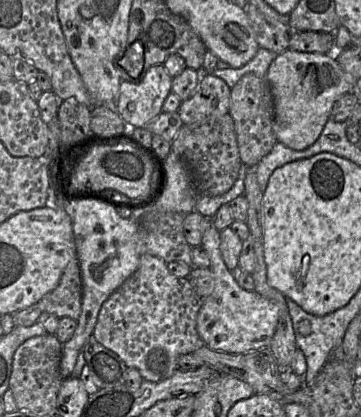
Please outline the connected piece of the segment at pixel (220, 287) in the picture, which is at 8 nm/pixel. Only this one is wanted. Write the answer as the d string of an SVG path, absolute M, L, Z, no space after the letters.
M212 225L204 232L201 247L210 258L214 276L214 290L205 298L197 315L197 331L205 345L211 349L240 354L269 347L279 320L279 308L257 292L239 286L227 268L220 249L220 231Z

